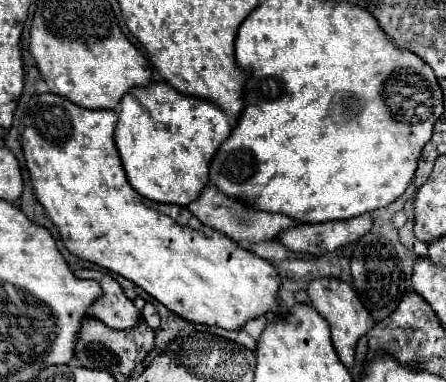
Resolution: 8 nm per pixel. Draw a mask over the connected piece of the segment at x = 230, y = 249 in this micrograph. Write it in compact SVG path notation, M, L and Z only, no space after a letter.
M51 92L39 94L33 110L25 118L21 150L29 178L37 200L45 206L53 224L59 228L65 248L77 258L89 260L135 282L171 312L197 324L237 330L249 318L279 312L275 300L279 292L279 274L267 260L247 252L225 234L201 224L187 208L157 204L133 190L113 138L115 124L117 112L87 110Z

